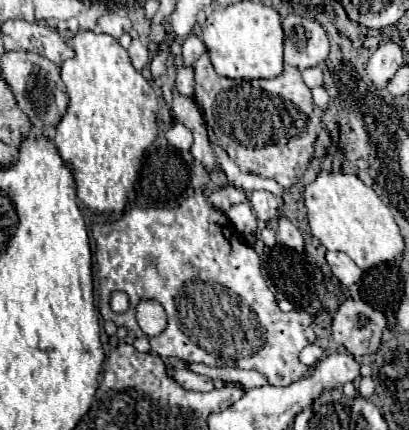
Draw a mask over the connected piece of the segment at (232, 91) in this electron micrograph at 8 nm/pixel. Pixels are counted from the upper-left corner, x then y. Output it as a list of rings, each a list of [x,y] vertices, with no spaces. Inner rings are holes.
[[[204,53],[194,63],[194,81],[194,101],[200,105],[206,125],[226,145],[230,159],[234,159],[242,171],[276,179],[286,189],[296,185],[314,157],[314,141],[322,123],[322,109],[314,105],[300,71],[286,65],[284,73],[274,79],[236,81],[216,75]]]

